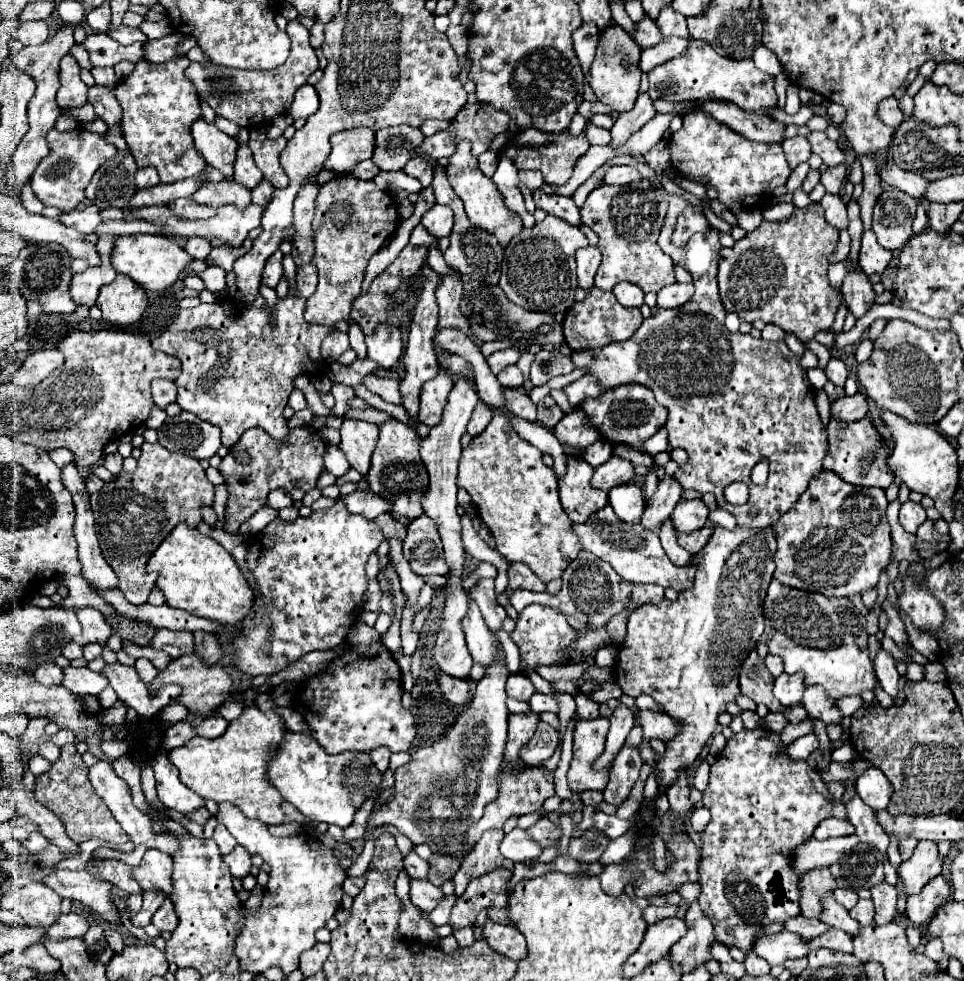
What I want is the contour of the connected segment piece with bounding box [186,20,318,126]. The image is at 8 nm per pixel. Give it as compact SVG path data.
M298 20L288 22L286 32L292 40L290 56L282 66L274 70L234 70L216 66L212 62L192 62L186 68L186 78L194 82L200 96L206 94L212 98L210 106L218 116L224 116L238 126L256 126L272 120L278 114L286 114L296 90L306 84L312 72L318 70L318 58L310 46L310 32Z

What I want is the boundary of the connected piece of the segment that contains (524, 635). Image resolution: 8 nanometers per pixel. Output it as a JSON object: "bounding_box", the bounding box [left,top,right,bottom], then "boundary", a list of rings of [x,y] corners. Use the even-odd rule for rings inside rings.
{"bounding_box":[512,604,576,668],"boundary":[[[532,604],[532,606],[526,606],[518,614],[518,622],[516,622],[516,628],[512,632],[512,638],[514,638],[516,646],[520,648],[522,666],[526,664],[530,668],[536,668],[538,664],[552,666],[552,664],[564,662],[564,656],[560,654],[560,648],[568,646],[576,638],[576,630],[566,622],[566,616],[560,614],[558,610],[544,608],[540,604]]]}

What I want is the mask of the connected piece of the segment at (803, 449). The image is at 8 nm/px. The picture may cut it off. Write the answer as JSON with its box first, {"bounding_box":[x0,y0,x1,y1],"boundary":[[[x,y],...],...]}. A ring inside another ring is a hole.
{"bounding_box":[572,194,828,528],"boundary":[[[670,194],[668,214],[660,230],[658,246],[672,260],[676,260],[676,264],[692,272],[694,286],[696,286],[694,296],[686,302],[686,306],[678,306],[672,312],[662,312],[662,308],[658,308],[652,316],[642,320],[636,334],[626,342],[612,342],[604,348],[574,352],[572,364],[574,368],[582,368],[588,374],[592,374],[602,390],[610,390],[624,384],[642,384],[652,388],[656,400],[668,408],[666,430],[672,448],[684,448],[690,456],[688,462],[680,466],[678,472],[674,474],[680,486],[698,490],[702,494],[712,492],[716,496],[718,506],[734,514],[740,526],[764,528],[768,524],[774,524],[784,512],[788,512],[788,508],[792,508],[798,502],[808,482],[822,470],[822,460],[828,452],[828,438],[814,404],[814,394],[806,384],[806,368],[800,366],[802,356],[794,354],[784,340],[778,342],[756,340],[750,334],[730,332],[724,326],[726,310],[720,302],[718,282],[716,282],[720,248],[722,248],[720,230],[710,228],[708,232],[698,232],[688,240],[686,246],[674,246],[672,240],[668,240],[676,228],[678,216],[686,206],[688,206],[686,198],[682,198],[680,194]],[[760,458],[770,460],[770,476],[764,486],[754,486],[750,480],[750,470]],[[736,480],[748,484],[750,488],[750,498],[742,506],[728,504],[722,494],[724,486]],[[752,510],[756,510],[756,516],[750,516]]]}

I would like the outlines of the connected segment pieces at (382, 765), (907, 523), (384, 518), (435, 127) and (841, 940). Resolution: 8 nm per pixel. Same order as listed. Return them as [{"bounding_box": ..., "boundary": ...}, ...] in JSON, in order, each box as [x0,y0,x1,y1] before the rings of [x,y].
[{"bounding_box":[370,746,392,770],"boundary":[[[386,746],[384,748],[376,748],[376,750],[372,750],[370,752],[370,756],[372,756],[372,762],[378,766],[378,770],[386,770],[388,768],[388,760],[390,760],[390,756],[392,756],[392,752],[388,752],[386,750]]]},{"bounding_box":[900,502,926,532],"boundary":[[[904,502],[900,508],[900,524],[904,526],[904,530],[908,532],[916,532],[920,524],[926,522],[926,510],[922,508],[920,502]]]},{"bounding_box":[372,514,406,542],"boundary":[[[380,514],[380,516],[376,516],[372,522],[376,522],[376,526],[380,526],[382,530],[384,530],[384,538],[386,538],[386,542],[390,542],[392,538],[396,538],[396,540],[404,540],[404,534],[406,534],[406,528],[398,522],[398,520],[394,520],[390,514]]]},{"bounding_box":[420,120,448,136],"boundary":[[[424,120],[422,126],[420,126],[424,136],[432,136],[432,134],[446,130],[446,128],[448,128],[448,122],[444,122],[444,120]]]},{"bounding_box":[810,930,852,952],"boundary":[[[828,930],[826,934],[810,940],[810,948],[830,948],[830,950],[842,950],[842,952],[852,952],[852,936],[842,932],[842,930]]]}]

